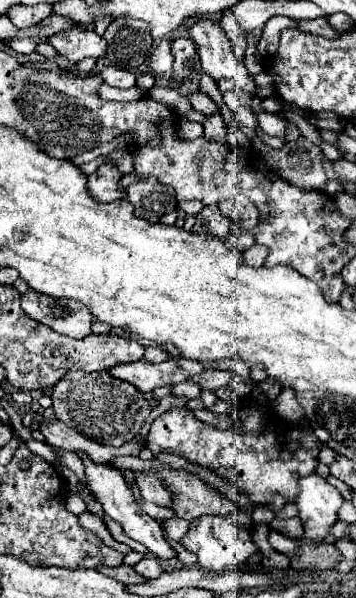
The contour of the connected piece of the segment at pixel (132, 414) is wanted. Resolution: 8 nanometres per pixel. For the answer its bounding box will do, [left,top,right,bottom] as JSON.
[52,371,152,447]

